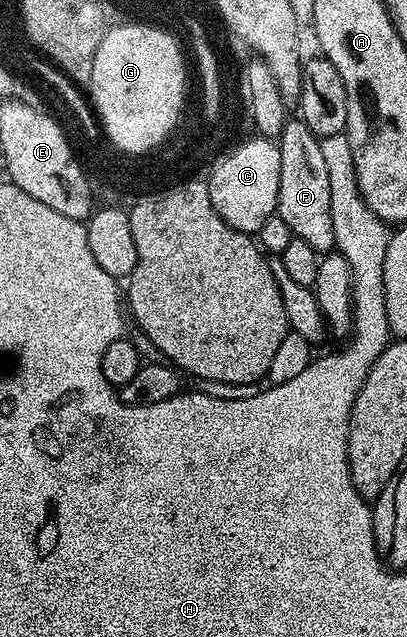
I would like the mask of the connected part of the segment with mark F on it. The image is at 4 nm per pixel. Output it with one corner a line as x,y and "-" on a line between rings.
292,116
285,121
278,145
282,156
282,172
276,213
286,220
286,228
290,228
294,238
306,240
310,248
323,256
335,247
336,241
334,220
330,220
330,176
326,176
320,139
310,132
300,117

